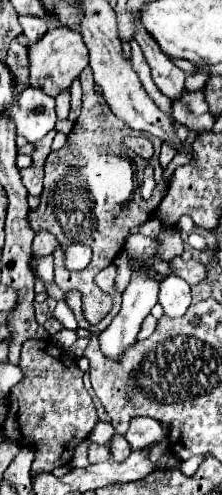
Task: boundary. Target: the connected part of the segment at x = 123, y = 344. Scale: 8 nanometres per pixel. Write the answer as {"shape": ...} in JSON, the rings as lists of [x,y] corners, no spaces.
{"shape":[[[134,259],[132,261],[132,277],[128,287],[122,293],[122,309],[120,313],[114,317],[114,321],[110,323],[110,327],[100,333],[100,347],[102,351],[106,351],[106,357],[118,361],[118,357],[124,353],[126,347],[136,343],[136,335],[140,331],[140,325],[144,321],[144,317],[152,311],[152,307],[158,303],[158,281],[152,277],[152,263],[144,261],[144,259]]]}

